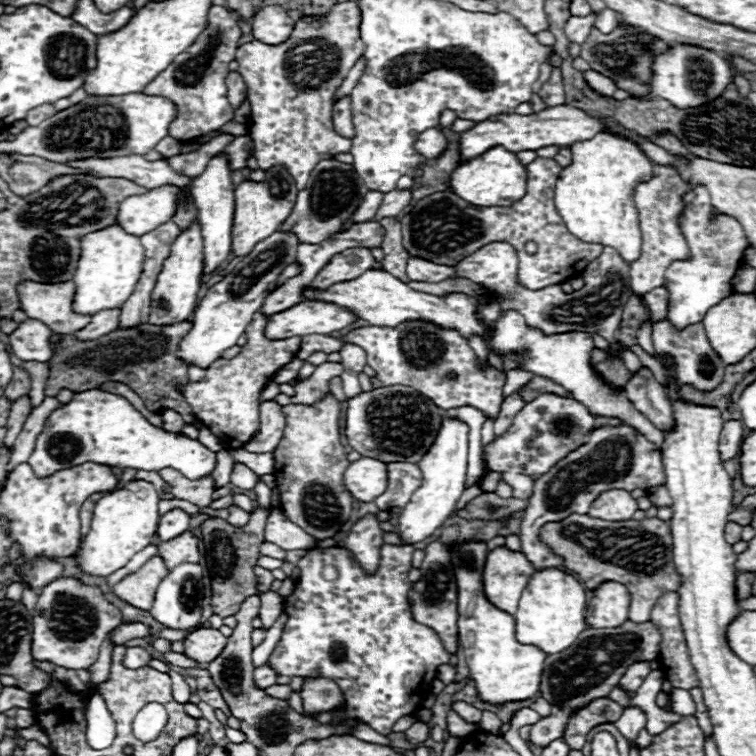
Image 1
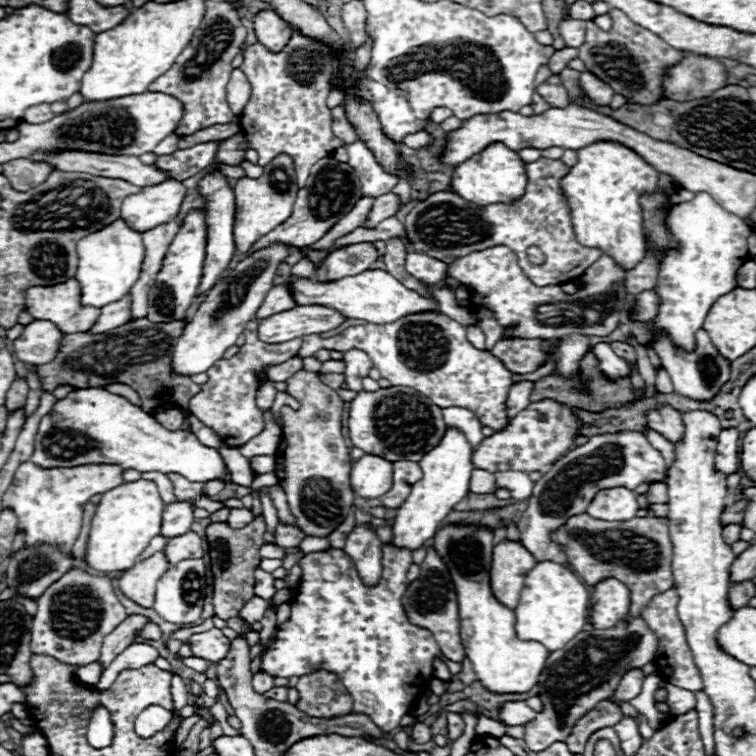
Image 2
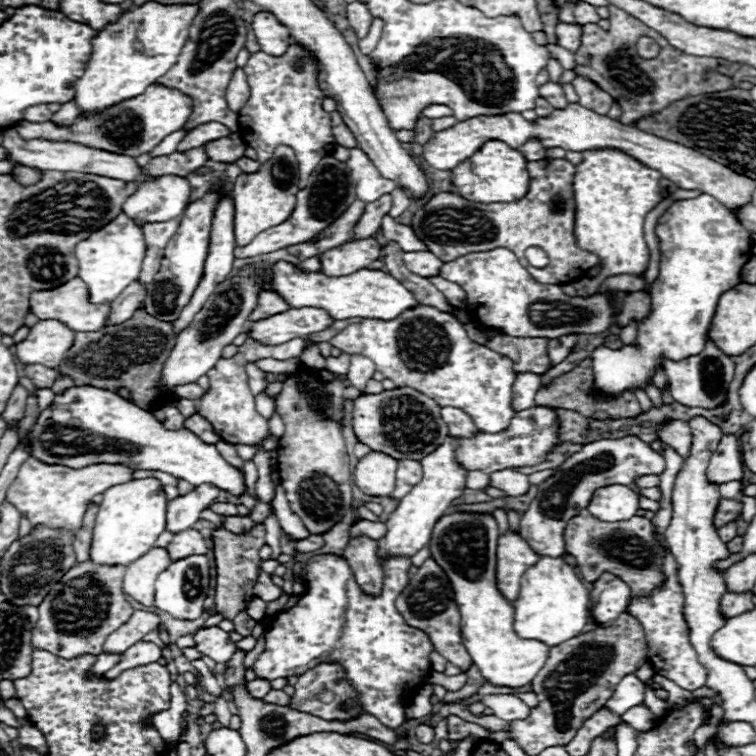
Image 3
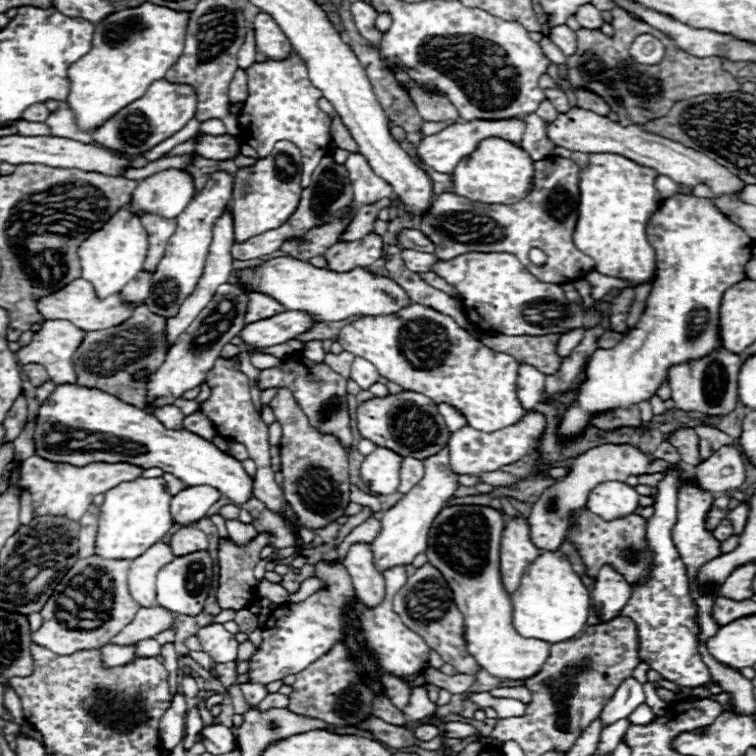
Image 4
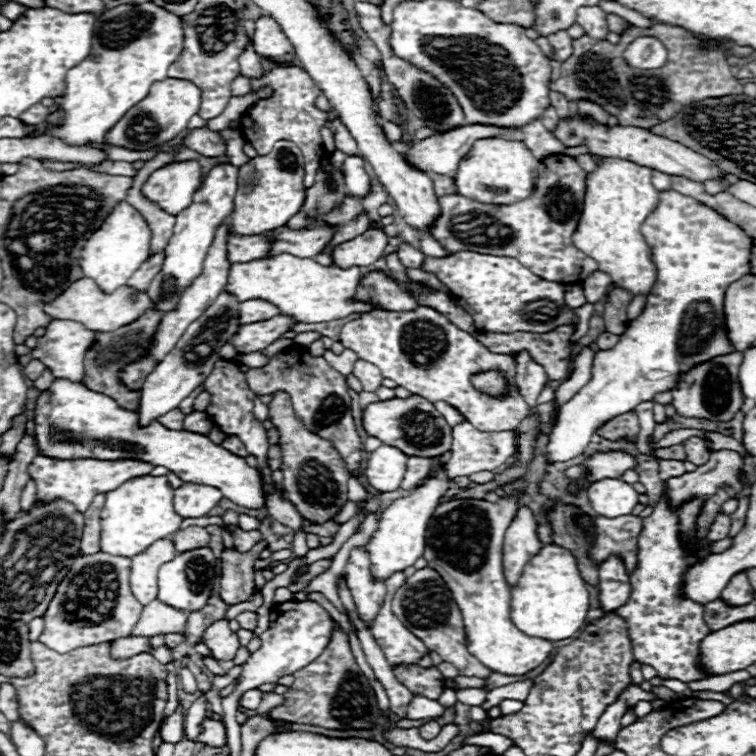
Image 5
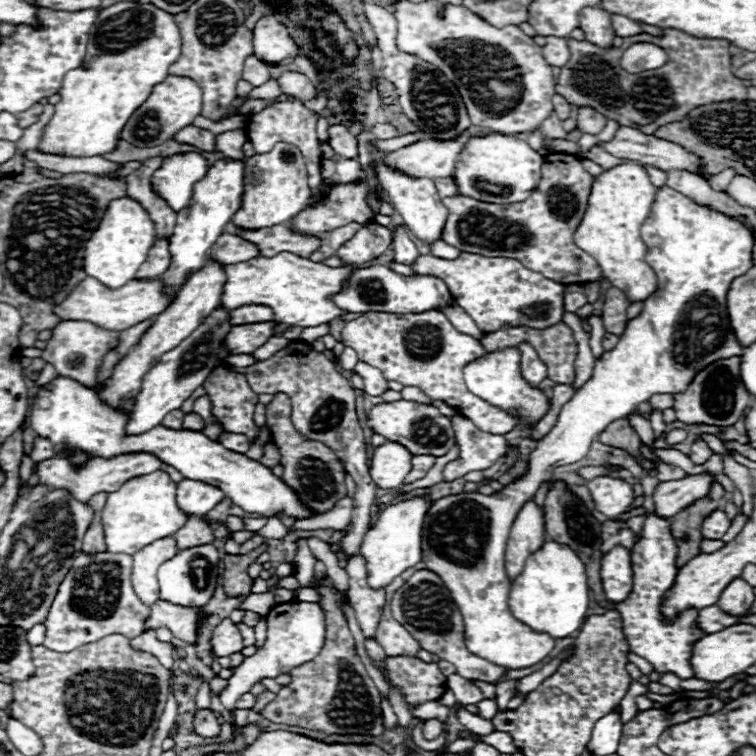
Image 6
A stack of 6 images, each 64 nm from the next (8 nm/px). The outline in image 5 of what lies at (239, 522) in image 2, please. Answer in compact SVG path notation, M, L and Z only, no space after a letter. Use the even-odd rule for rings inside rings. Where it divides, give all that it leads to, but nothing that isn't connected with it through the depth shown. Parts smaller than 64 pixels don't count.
M228 526L229 531L234 539L234 547L240 552L250 550L254 544L258 543L261 539L261 533L258 530L244 531L239 527Z

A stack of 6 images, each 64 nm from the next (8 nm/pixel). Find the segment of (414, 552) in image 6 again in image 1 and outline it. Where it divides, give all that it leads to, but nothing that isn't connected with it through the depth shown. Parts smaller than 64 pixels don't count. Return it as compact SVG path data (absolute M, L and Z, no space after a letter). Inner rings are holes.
M444 416L430 452L422 456L422 460L418 462L418 468L422 470L422 484L420 488L414 490L410 504L406 504L398 518L398 534L406 544L414 544L432 536L436 528L446 520L456 500L464 492L466 466L468 466L468 426L456 418Z

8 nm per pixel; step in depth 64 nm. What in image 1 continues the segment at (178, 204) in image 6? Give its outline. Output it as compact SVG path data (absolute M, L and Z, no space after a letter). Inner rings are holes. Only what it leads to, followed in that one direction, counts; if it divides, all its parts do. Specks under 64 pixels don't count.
M154 188L122 200L116 224L132 236L144 236L176 214L178 188Z

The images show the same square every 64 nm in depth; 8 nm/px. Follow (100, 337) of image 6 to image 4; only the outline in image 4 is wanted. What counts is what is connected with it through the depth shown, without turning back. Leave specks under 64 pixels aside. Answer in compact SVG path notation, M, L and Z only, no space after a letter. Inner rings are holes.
M44 320L42 328L34 332L32 342L16 352L22 364L42 364L54 384L74 384L76 376L70 356L82 342L84 332L68 320Z

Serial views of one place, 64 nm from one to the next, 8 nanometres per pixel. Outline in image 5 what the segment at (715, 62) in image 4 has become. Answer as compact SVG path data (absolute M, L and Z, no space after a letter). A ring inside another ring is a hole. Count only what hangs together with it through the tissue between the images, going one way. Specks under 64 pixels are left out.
M654 24L652 28L630 26L620 34L620 42L612 44L608 40L596 40L584 34L574 40L574 52L570 60L562 64L558 80L550 82L550 90L562 92L568 100L588 98L606 108L612 116L618 118L622 126L640 126L650 128L662 120L668 120L690 102L704 98L718 98L726 94L742 94L744 86L732 76L722 50L698 52L696 40L690 32L674 26ZM638 36L658 36L668 48L668 60L662 68L638 70L630 68L624 62L624 50Z

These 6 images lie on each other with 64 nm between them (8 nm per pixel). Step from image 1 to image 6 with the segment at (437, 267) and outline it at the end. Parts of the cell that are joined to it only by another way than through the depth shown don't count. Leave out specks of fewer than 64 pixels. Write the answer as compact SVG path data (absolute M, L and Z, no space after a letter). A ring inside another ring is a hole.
M396 230L392 246L394 246L394 260L400 262L400 264L408 264L410 266L420 256L418 250L416 250L416 244L406 236L404 230Z

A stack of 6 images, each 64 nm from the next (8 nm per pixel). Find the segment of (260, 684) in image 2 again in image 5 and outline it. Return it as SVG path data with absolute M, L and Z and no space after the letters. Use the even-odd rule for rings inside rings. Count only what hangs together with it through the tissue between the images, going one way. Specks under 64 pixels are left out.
M252 688L252 690L246 690L244 694L242 694L242 698L240 698L240 704L244 706L244 708L248 708L248 710L256 710L258 708L258 704L260 704L260 700L262 700L262 690L258 690L258 688Z

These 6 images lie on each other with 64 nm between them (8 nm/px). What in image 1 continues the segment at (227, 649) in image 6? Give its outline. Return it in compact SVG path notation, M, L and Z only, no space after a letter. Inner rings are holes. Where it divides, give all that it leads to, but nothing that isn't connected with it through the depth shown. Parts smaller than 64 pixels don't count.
M198 628L182 640L184 656L194 660L196 664L212 662L222 652L222 648L226 646L226 640L228 638L222 636L214 628Z

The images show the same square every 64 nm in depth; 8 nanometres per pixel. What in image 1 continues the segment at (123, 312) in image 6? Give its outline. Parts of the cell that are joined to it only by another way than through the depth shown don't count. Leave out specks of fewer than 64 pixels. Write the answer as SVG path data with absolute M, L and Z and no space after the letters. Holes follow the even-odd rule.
M24 280L16 286L20 310L34 320L46 324L52 332L74 334L90 322L90 316L74 314L72 300L76 286L68 284L38 284Z

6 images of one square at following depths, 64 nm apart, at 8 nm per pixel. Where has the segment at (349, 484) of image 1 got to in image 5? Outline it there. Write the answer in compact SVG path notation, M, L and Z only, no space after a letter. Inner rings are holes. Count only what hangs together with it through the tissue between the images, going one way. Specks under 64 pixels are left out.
M390 446L376 448L364 466L366 478L370 486L378 492L394 492L400 488L400 480L406 472L406 460L408 456L404 452L398 452Z

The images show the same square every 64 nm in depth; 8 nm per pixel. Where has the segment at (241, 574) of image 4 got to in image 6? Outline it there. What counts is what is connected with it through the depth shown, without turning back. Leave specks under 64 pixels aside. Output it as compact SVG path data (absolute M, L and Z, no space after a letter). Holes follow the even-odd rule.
M260 544L248 554L224 554L224 576L222 576L222 588L226 596L246 596L252 588L252 578L248 576L248 566L256 562L256 558L268 550L268 544Z

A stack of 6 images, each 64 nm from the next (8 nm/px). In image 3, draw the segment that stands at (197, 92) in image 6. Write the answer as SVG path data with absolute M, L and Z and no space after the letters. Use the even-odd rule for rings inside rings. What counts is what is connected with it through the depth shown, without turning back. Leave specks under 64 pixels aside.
M152 84L142 96L136 96L132 100L124 100L122 104L114 104L114 108L106 108L104 112L78 116L70 128L58 126L54 122L46 124L30 124L26 120L20 120L16 124L18 134L22 140L50 140L50 142L76 142L82 146L126 154L126 156L140 156L150 152L162 138L168 134L180 130L188 116L192 112L192 100L188 96L182 96L182 92L174 92L162 86Z

